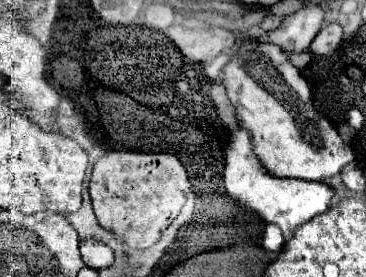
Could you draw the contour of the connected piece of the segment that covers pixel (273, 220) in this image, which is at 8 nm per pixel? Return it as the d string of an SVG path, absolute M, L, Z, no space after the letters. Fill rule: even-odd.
M238 128L230 136L230 144L226 148L226 168L224 168L224 188L226 194L242 208L258 214L266 224L276 224L284 232L284 238L288 240L294 230L314 216L328 210L332 188L324 182L308 182L308 180L276 180L274 176L266 176L266 170L262 164L258 164L258 158L252 152L250 134L242 128Z

